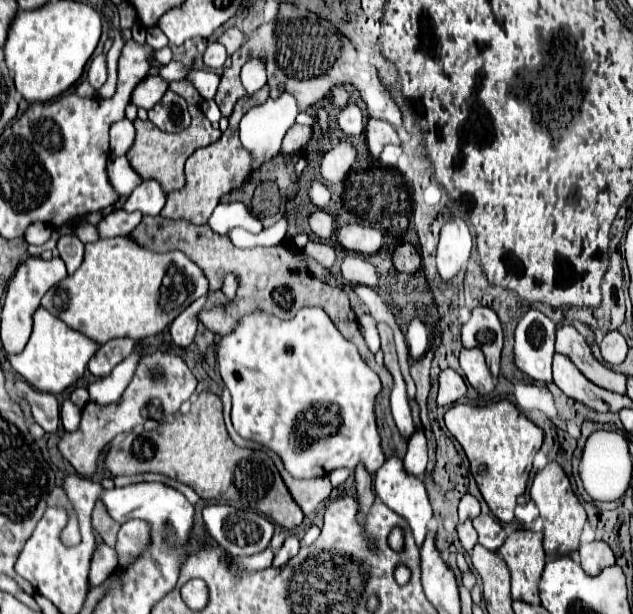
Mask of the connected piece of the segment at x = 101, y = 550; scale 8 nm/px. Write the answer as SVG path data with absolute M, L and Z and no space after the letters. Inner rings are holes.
M97 544L95 548L95 554L91 558L91 570L89 570L89 586L91 588L97 588L101 586L107 576L119 566L117 562L117 554L115 554L115 548L109 548L107 544Z

